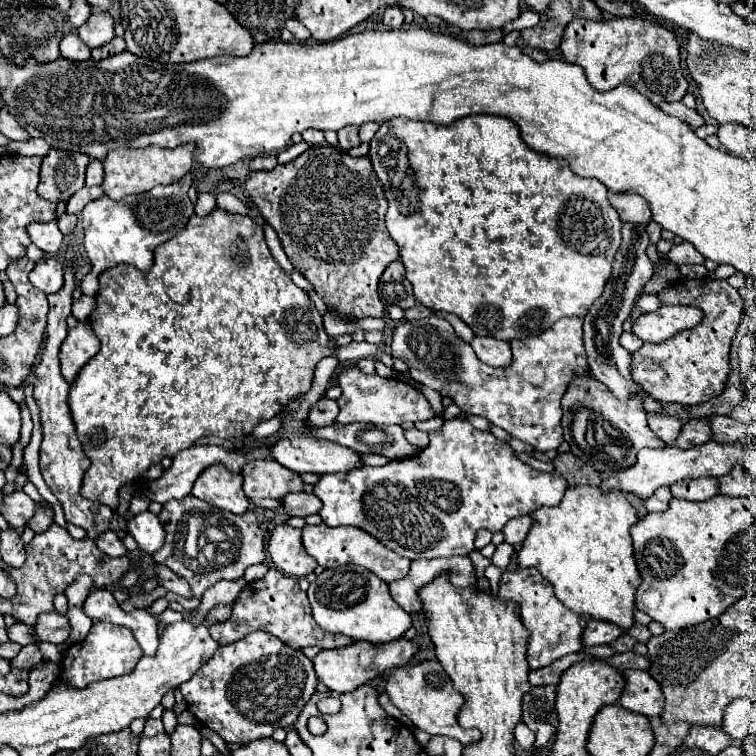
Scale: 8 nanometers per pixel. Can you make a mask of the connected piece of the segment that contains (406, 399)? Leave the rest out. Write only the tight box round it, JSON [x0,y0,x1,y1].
[335,367,435,425]

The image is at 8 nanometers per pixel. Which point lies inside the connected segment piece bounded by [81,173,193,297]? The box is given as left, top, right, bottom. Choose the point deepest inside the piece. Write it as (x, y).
(127, 231)

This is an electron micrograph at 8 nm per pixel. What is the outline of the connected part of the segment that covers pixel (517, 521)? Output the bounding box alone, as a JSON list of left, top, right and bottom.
[503,515,531,545]

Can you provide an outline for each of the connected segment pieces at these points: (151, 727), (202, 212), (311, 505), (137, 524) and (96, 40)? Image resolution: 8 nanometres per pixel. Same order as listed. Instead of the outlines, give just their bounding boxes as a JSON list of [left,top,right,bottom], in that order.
[[143,717,165,737],[195,193,215,217],[283,493,321,517],[127,511,165,553],[79,13,115,49]]

